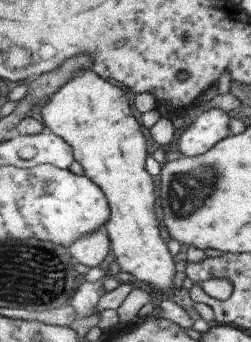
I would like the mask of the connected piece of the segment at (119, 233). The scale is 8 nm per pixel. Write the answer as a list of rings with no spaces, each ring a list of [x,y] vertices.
[[[93,68],[82,69],[41,103],[39,114],[43,126],[58,135],[72,149],[73,159],[82,166],[84,176],[102,191],[108,203],[108,219],[102,229],[109,239],[109,248],[120,271],[147,283],[152,292],[160,295],[175,288],[172,284],[175,273],[173,246],[166,245],[160,237],[154,212],[153,177],[145,170],[146,139],[128,107],[124,91],[98,77]]]

